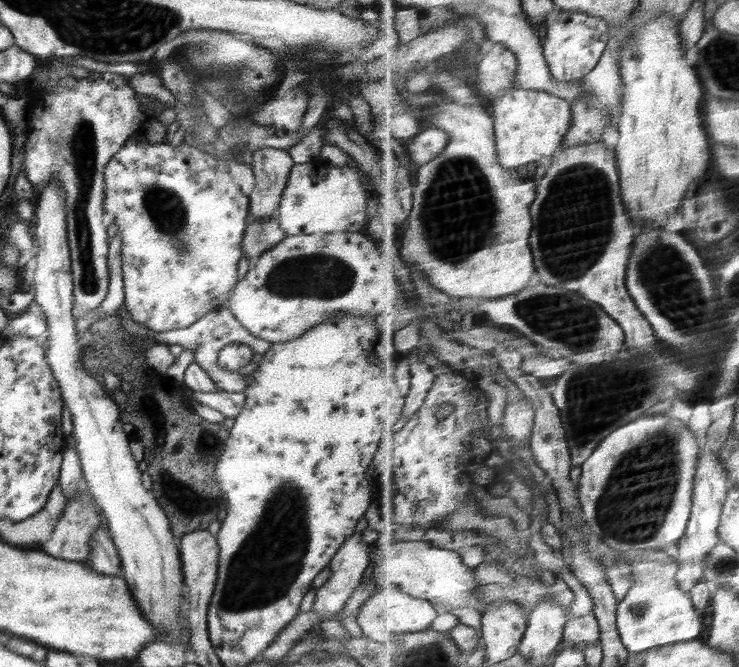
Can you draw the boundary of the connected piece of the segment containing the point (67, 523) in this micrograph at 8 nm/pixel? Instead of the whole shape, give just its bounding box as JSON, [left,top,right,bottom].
[40,486,102,564]

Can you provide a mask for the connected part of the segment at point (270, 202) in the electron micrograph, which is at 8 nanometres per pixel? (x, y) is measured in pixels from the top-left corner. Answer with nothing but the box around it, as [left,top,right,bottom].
[247,146,294,220]

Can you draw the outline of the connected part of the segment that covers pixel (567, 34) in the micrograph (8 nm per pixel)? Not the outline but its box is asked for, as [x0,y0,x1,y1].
[545,10,611,82]

